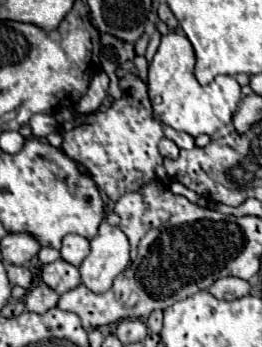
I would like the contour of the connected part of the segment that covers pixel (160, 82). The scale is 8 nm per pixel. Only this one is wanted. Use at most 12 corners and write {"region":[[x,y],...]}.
{"region":[[185,35],[161,37],[149,65],[159,121],[191,137],[231,123],[235,77],[203,87]]}

